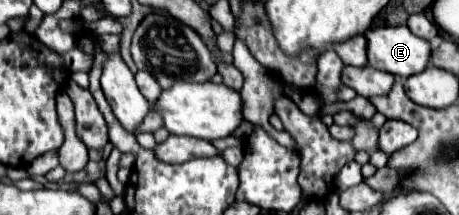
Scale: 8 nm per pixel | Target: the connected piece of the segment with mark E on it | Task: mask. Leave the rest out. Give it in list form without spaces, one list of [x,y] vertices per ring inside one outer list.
[[[386,26],[386,28],[370,28],[364,32],[366,42],[368,42],[368,66],[376,68],[376,70],[384,70],[390,72],[394,76],[400,78],[408,78],[412,74],[422,72],[428,64],[430,64],[430,54],[432,54],[432,46],[414,36],[406,26]]]

